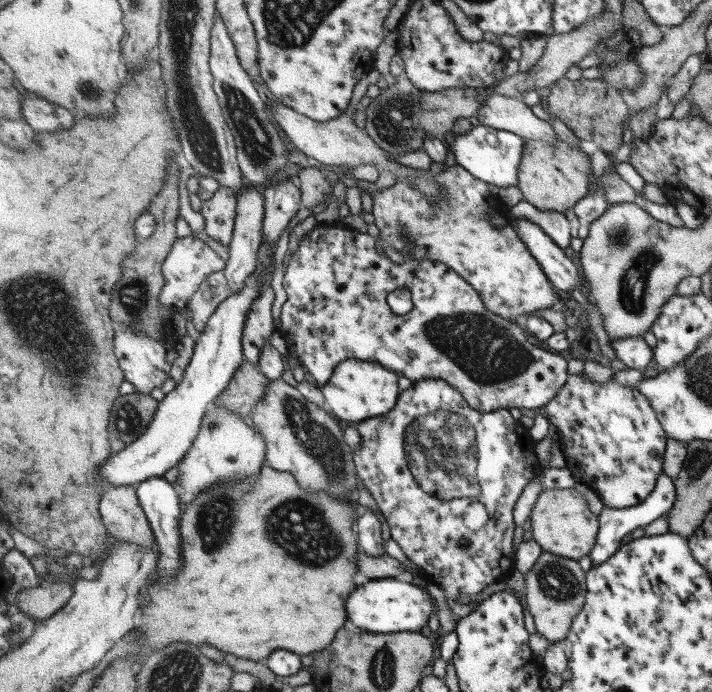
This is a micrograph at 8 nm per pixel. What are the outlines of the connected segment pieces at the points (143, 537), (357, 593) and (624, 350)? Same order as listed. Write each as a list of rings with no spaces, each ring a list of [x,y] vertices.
[[[109,486],[103,491],[99,509],[114,538],[139,543],[143,547],[155,545],[154,528],[142,508],[137,486]]]
[[[380,578],[357,585],[347,600],[350,626],[373,634],[420,631],[427,626],[432,612],[437,612],[435,600],[426,588],[421,588],[407,578]]]
[[[631,336],[615,339],[608,345],[615,352],[616,358],[624,363],[628,369],[645,371],[654,359],[654,348],[651,348],[642,337]]]

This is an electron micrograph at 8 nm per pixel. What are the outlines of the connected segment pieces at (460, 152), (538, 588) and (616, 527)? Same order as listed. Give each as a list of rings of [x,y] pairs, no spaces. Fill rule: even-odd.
[[[480,124],[467,133],[456,135],[451,143],[451,150],[457,165],[465,168],[483,182],[492,186],[505,187],[519,184],[519,170],[526,144],[527,139],[523,139],[518,134]]]
[[[544,551],[537,564],[526,574],[527,601],[536,630],[550,641],[564,641],[571,632],[575,617],[586,605],[587,572],[572,558]]]
[[[663,472],[659,475],[659,482],[655,487],[654,492],[651,493],[651,496],[649,496],[649,498],[647,498],[642,504],[632,508],[625,508],[624,510],[604,507],[599,515],[599,522],[601,522],[601,524],[598,541],[589,554],[592,567],[597,567],[597,565],[611,559],[618,549],[621,548],[621,540],[623,540],[623,536],[631,534],[631,532],[637,530],[637,528],[645,528],[645,526],[649,526],[651,522],[655,522],[655,520],[659,520],[661,516],[665,516],[665,514],[669,513],[676,504],[676,496],[677,490],[673,477]]]

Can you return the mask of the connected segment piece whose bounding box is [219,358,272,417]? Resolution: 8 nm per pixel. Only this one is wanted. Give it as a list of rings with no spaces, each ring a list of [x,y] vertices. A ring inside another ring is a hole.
[[[245,358],[233,376],[231,384],[219,397],[219,401],[223,401],[223,405],[229,407],[231,411],[239,412],[241,417],[252,416],[253,408],[265,396],[271,381],[258,366]]]

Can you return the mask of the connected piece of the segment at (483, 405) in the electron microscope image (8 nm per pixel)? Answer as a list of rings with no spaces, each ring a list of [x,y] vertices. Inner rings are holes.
[[[340,221],[317,223],[315,229],[300,242],[294,256],[289,257],[283,278],[288,298],[282,306],[278,330],[298,363],[307,369],[319,386],[331,380],[339,364],[357,359],[379,362],[384,368],[412,382],[427,378],[445,379],[463,393],[472,407],[485,413],[509,408],[530,413],[545,407],[559,394],[559,388],[570,377],[569,362],[565,356],[533,346],[514,321],[486,307],[482,295],[466,282],[463,275],[445,262],[412,258],[397,264],[379,254],[375,237],[368,232],[349,229]],[[401,289],[411,293],[413,308],[404,315],[395,315],[387,304],[387,296]]]

